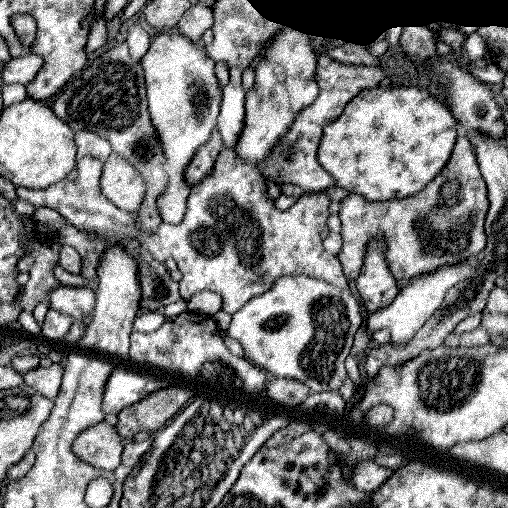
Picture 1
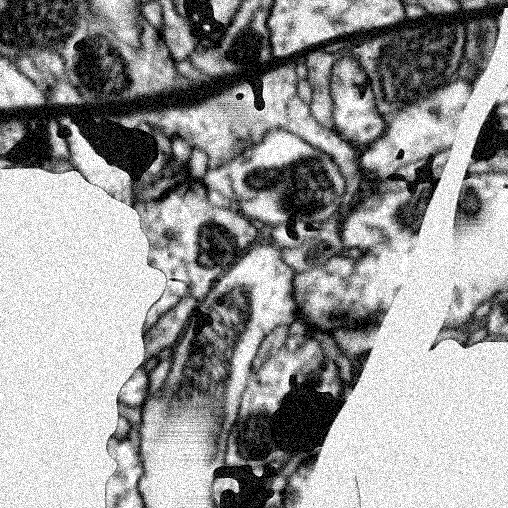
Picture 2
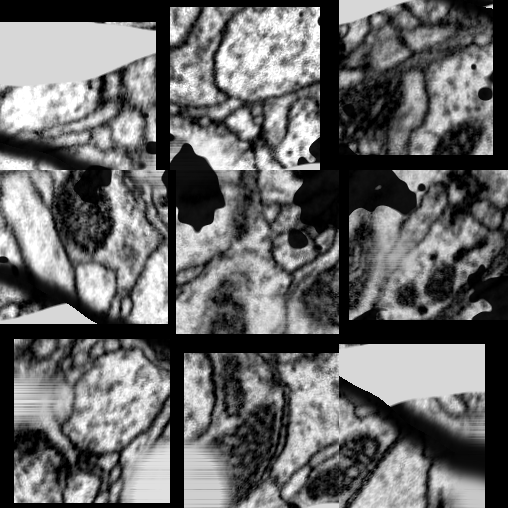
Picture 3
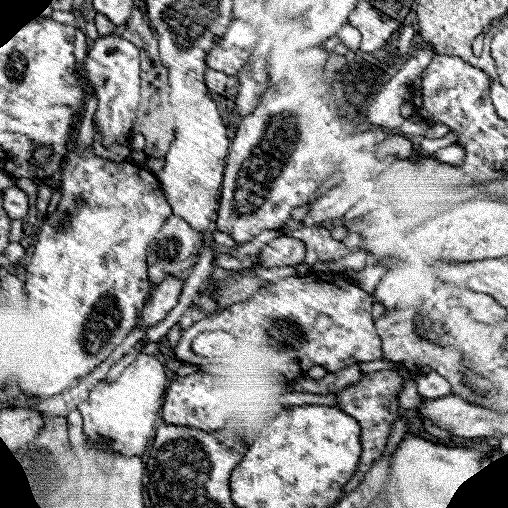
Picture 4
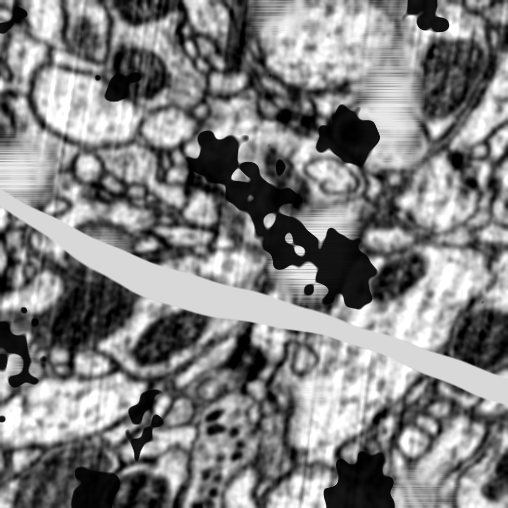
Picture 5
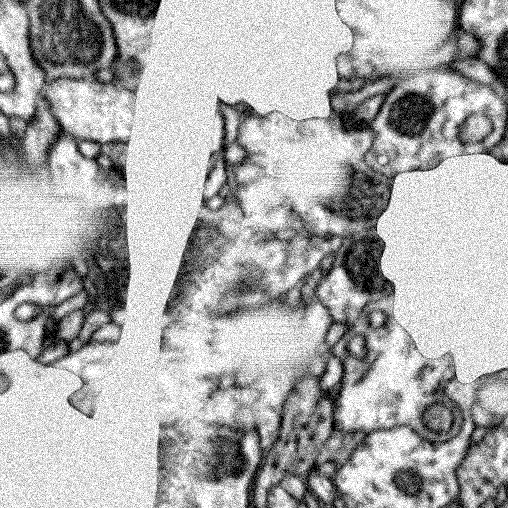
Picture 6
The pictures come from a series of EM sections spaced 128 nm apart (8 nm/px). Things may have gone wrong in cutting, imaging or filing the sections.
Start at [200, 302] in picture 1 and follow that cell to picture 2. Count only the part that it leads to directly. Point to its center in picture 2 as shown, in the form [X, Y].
[182, 151]

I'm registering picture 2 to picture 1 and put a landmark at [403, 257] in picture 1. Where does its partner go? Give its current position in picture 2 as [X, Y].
[377, 99]

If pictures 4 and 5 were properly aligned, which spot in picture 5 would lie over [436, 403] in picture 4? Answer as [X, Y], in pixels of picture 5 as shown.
[187, 4]

